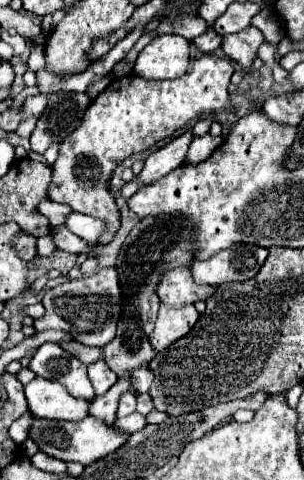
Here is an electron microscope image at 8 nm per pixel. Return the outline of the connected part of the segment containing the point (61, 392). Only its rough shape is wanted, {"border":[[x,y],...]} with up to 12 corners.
{"border":[[43,377],[25,385],[35,417],[79,421],[89,403]]}

